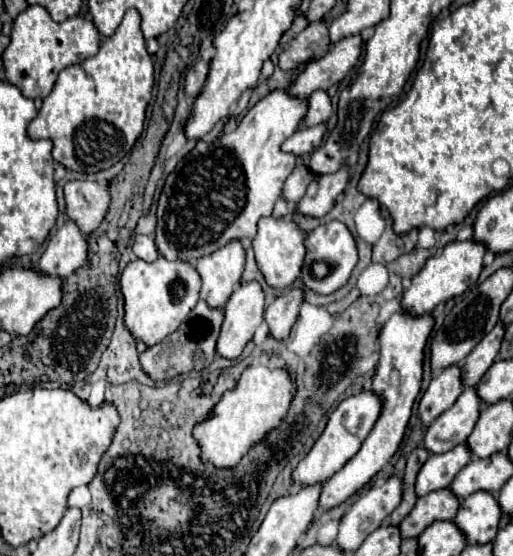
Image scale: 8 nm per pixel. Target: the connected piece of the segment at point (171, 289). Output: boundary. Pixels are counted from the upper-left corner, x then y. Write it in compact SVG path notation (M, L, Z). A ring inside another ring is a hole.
M160 257L154 263L146 263L142 259L134 259L120 275L120 291L124 297L124 327L132 331L136 341L144 341L152 347L174 333L198 303L200 275L190 263L182 261L166 261Z

